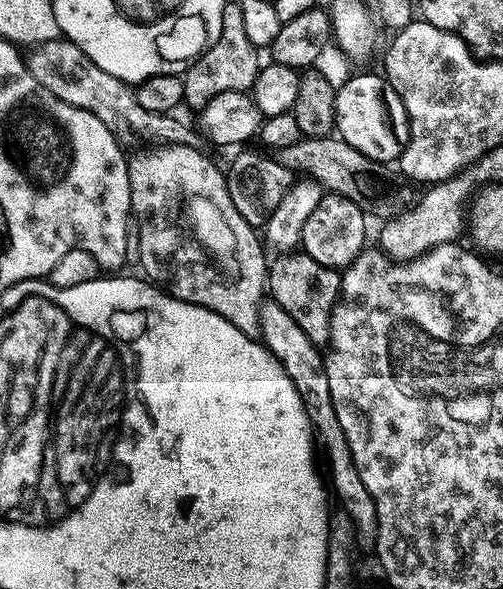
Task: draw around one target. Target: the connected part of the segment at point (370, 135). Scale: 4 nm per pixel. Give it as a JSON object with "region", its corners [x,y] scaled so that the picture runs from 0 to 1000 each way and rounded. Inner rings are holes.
{"region":[[[712,124],[670,146],[664,160],[664,217],[670,231],[692,241],[716,263],[761,277],[789,275],[815,234],[815,204],[795,161],[765,129]]]}

